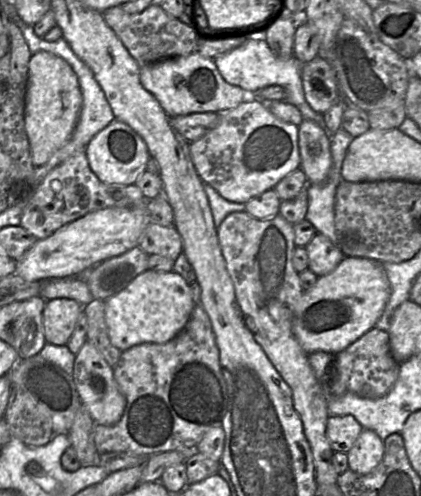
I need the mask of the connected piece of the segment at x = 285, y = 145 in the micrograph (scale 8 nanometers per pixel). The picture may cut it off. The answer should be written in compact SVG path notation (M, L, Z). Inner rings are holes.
M247 94L247 99L240 105L219 114L219 124L199 140L189 143L189 151L202 182L209 184L224 199L246 204L251 198L274 188L282 178L300 168L298 126L276 118L269 111L267 103Z

